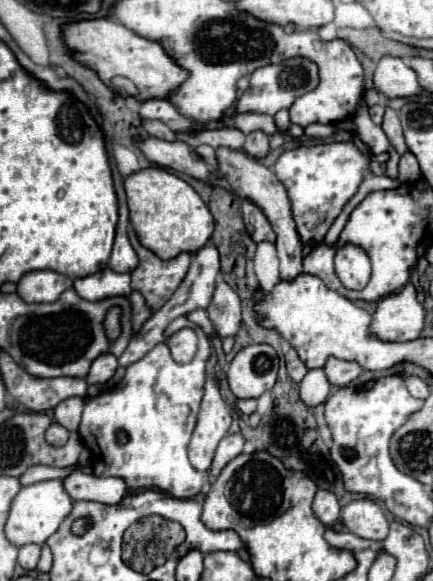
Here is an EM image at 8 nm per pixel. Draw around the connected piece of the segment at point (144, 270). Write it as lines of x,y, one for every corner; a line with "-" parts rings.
129,228
129,242
139,256
139,264
131,272
131,286
143,294
151,310
159,310
185,278
191,254
179,254
173,260
161,260
139,244
133,228

